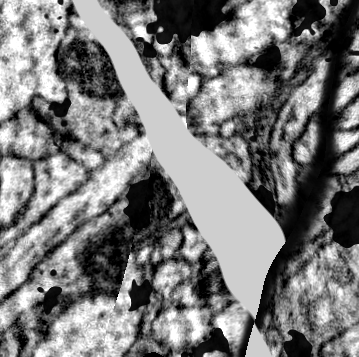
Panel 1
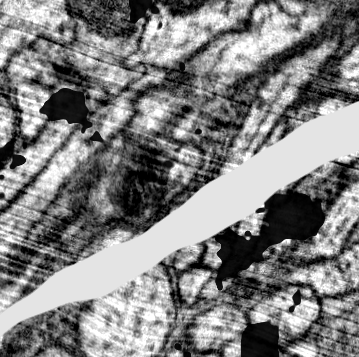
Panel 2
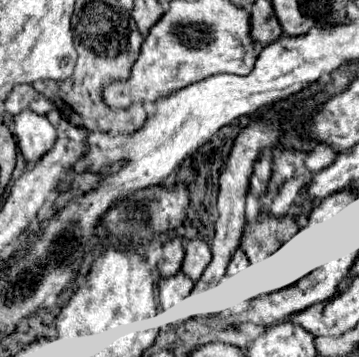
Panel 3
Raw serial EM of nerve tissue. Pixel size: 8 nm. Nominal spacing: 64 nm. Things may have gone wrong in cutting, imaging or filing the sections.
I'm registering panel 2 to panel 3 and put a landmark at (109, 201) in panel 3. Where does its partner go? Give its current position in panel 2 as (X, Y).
(111, 162)

